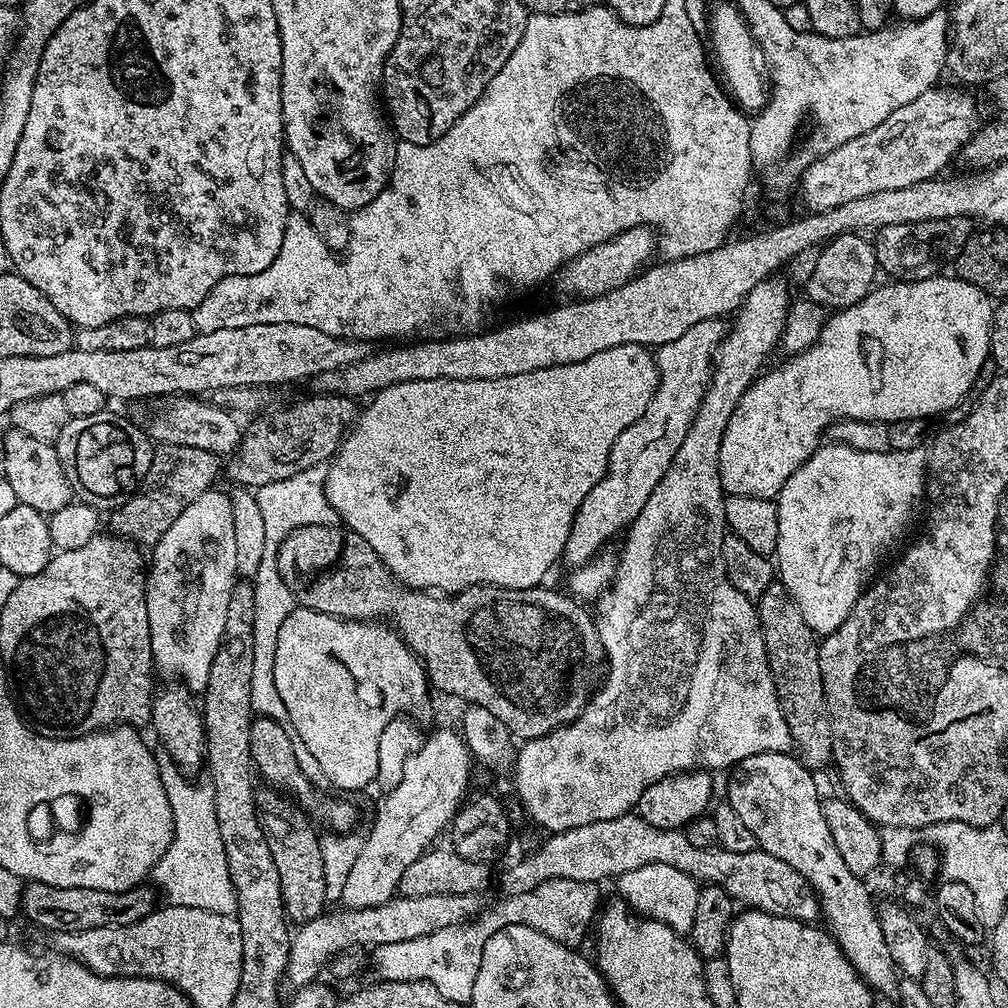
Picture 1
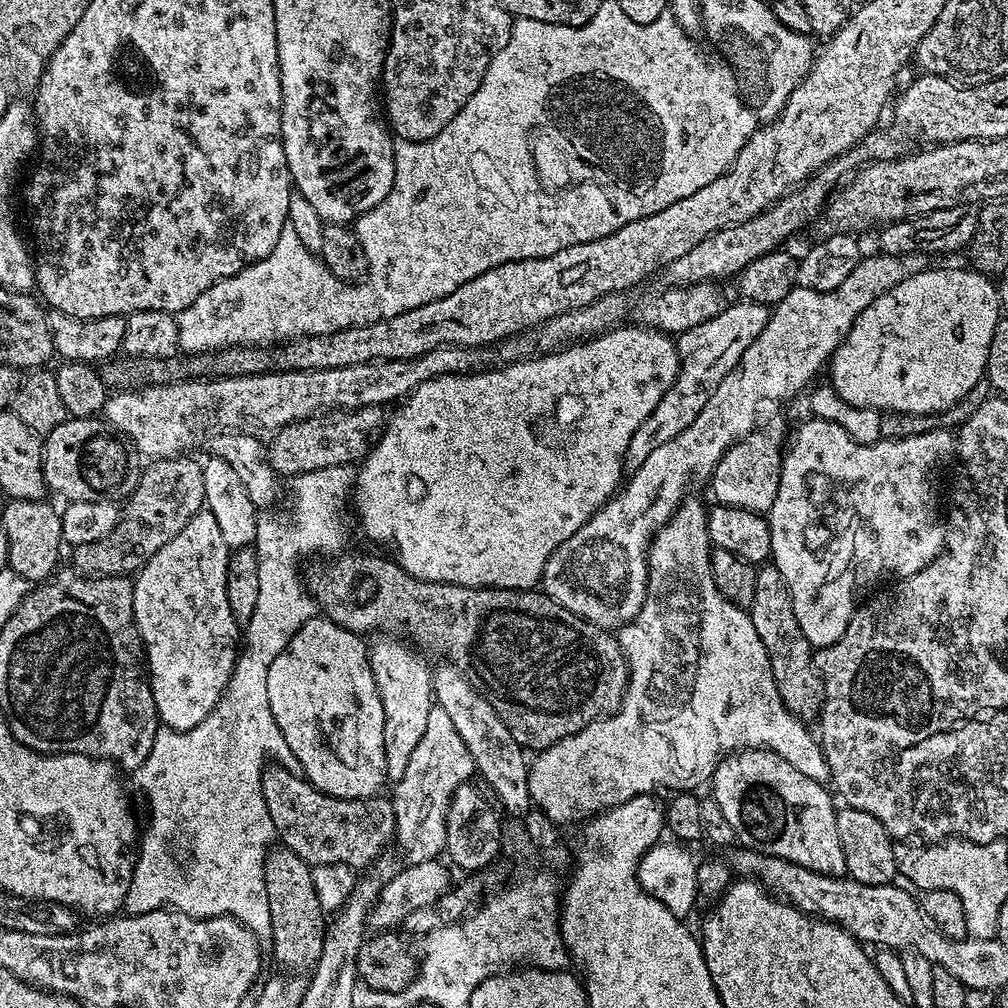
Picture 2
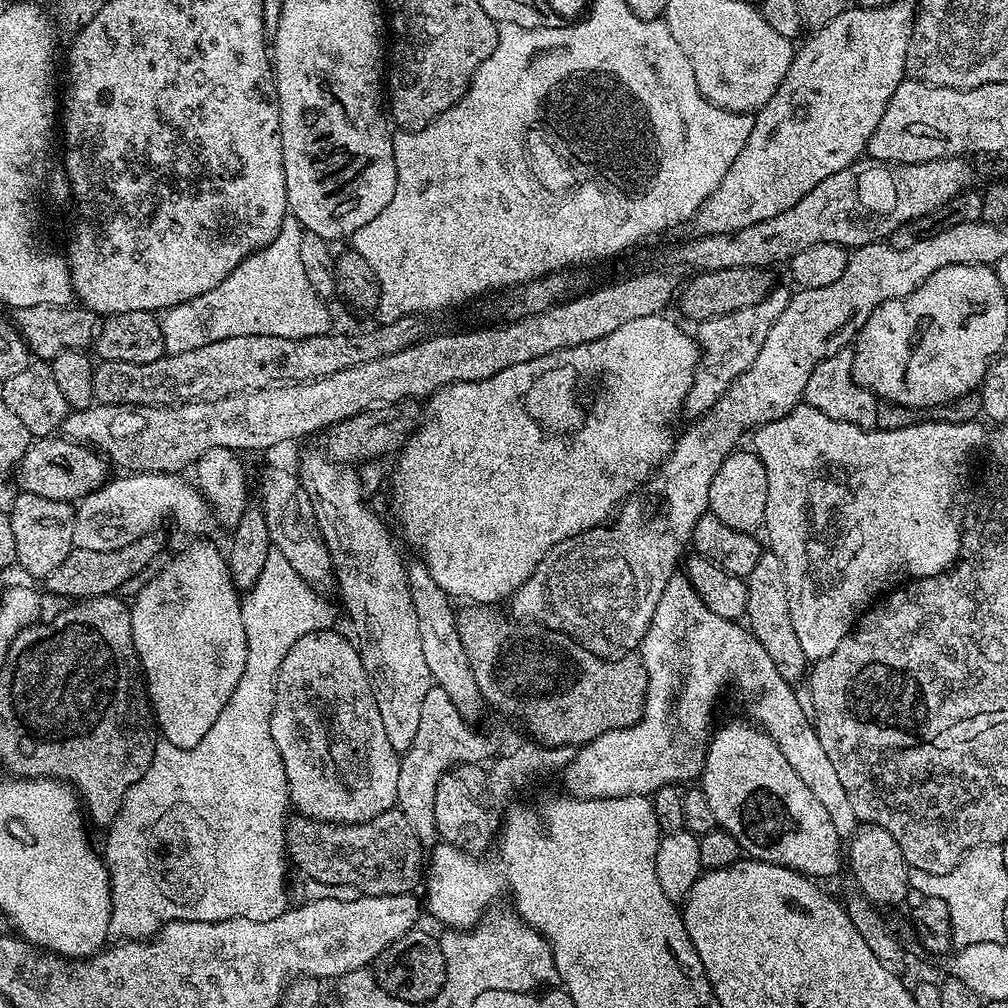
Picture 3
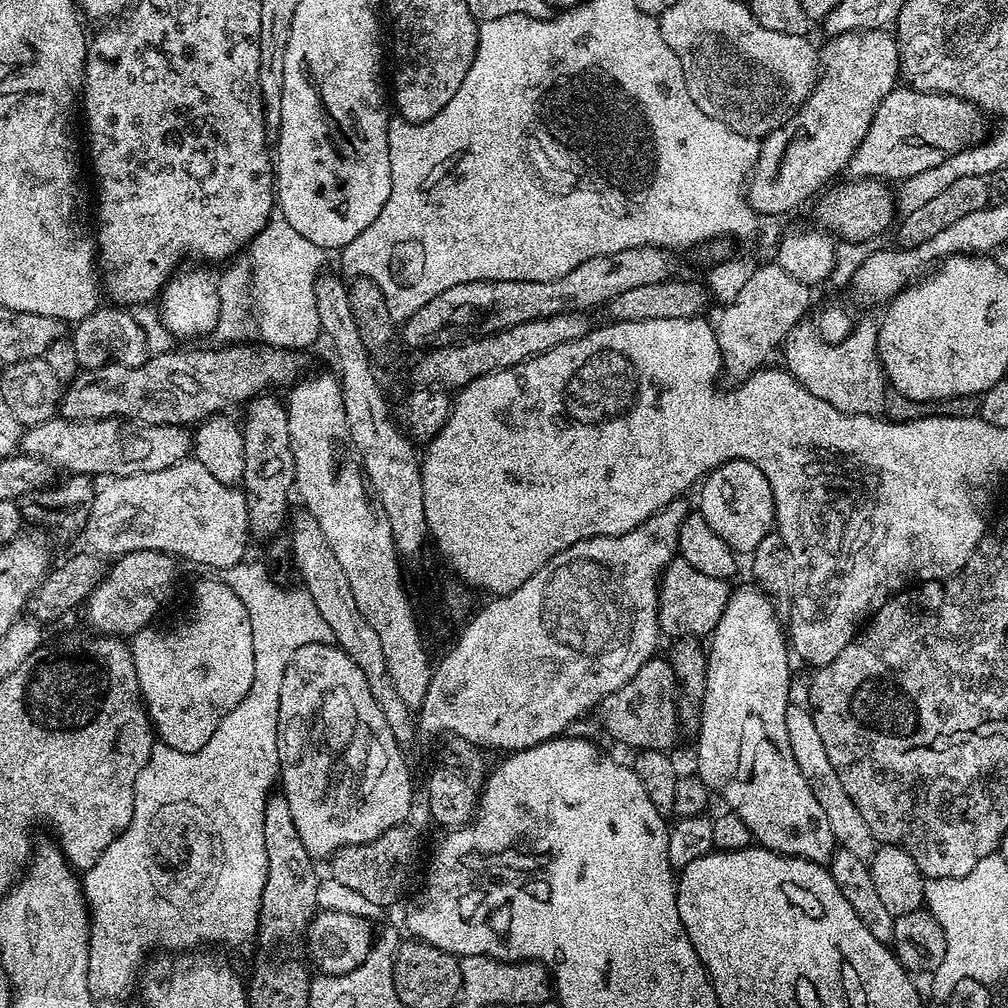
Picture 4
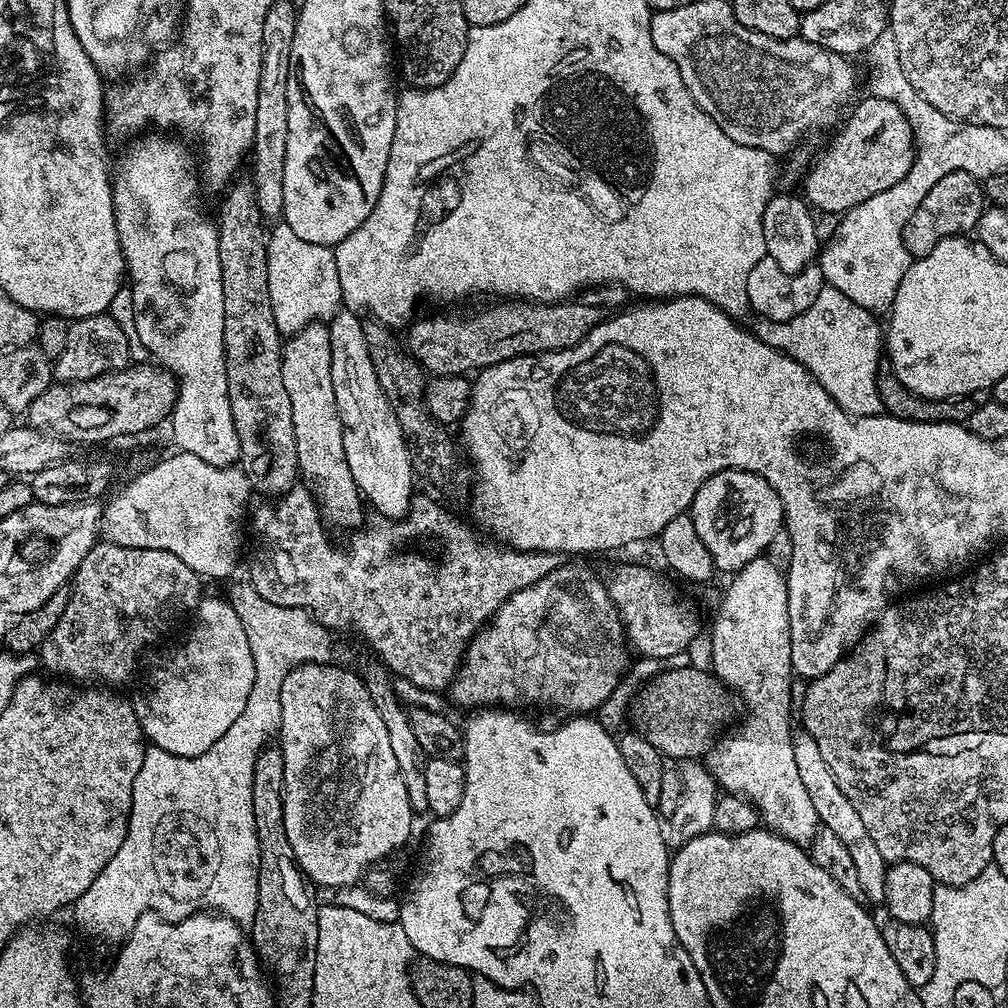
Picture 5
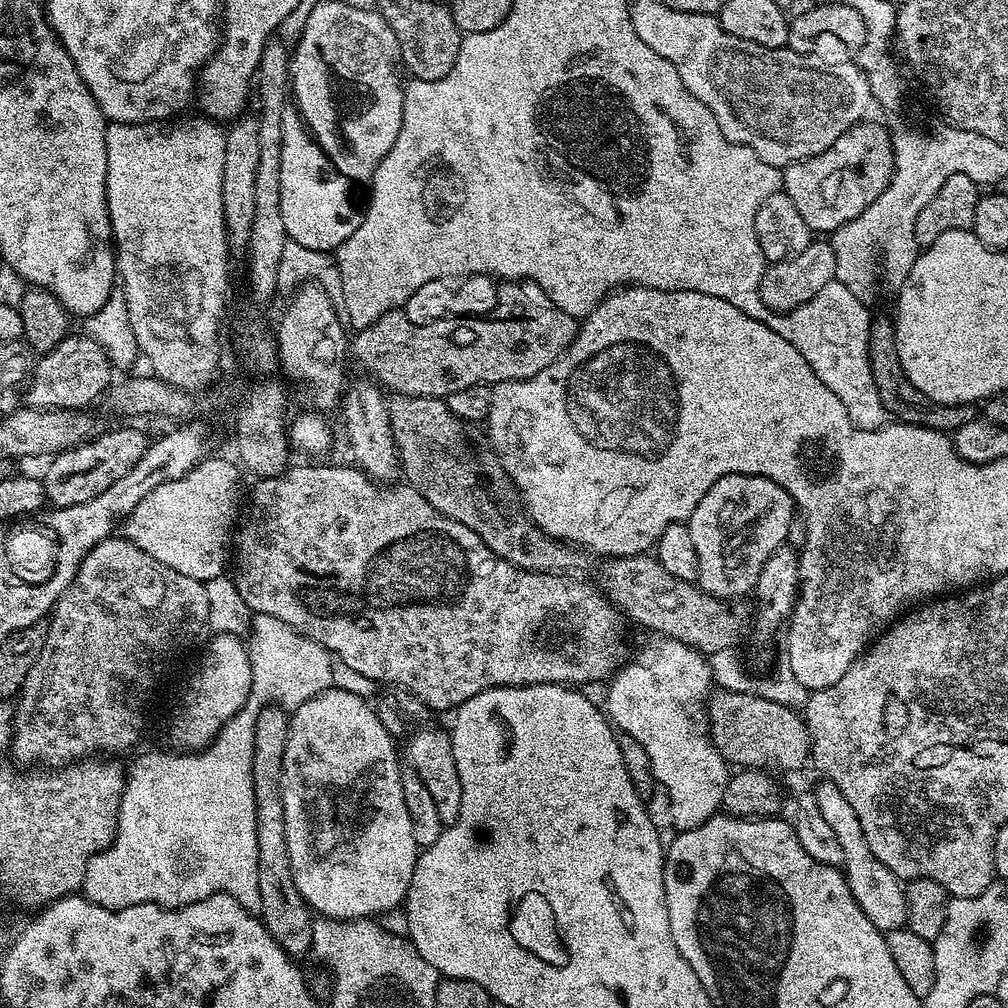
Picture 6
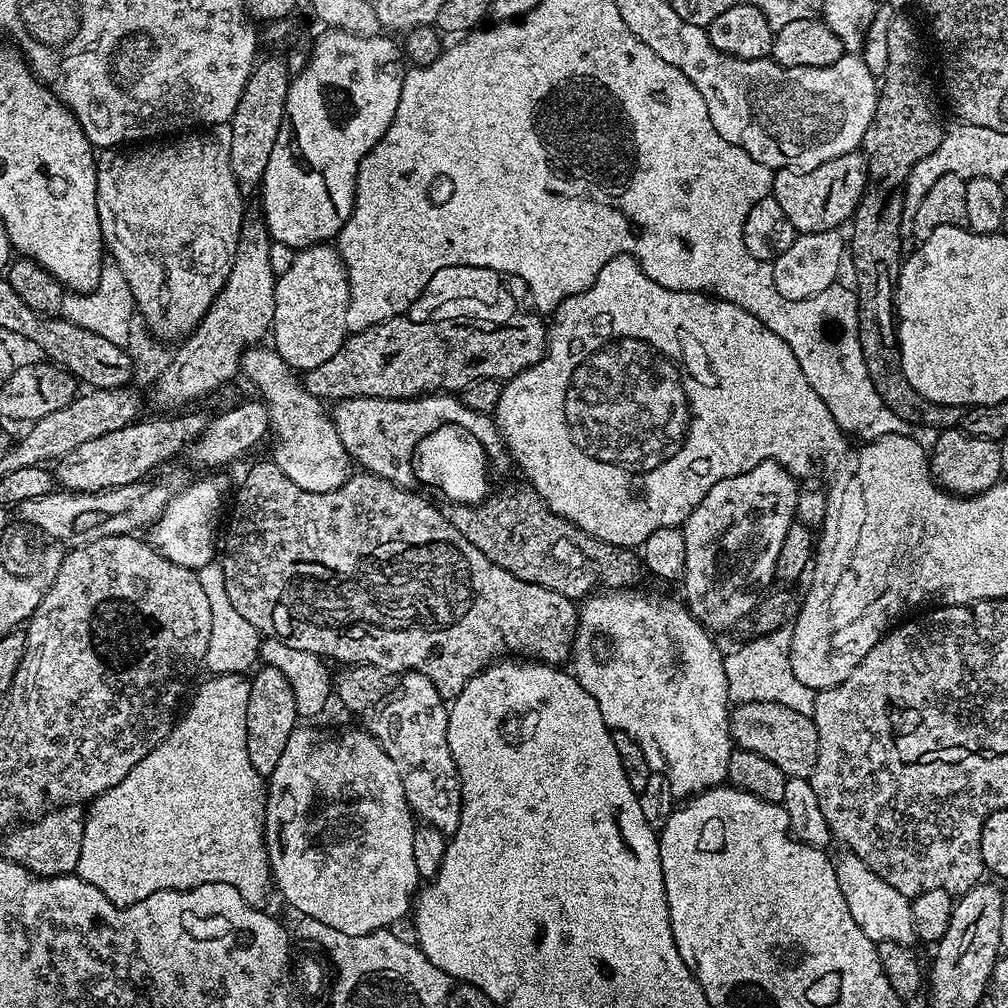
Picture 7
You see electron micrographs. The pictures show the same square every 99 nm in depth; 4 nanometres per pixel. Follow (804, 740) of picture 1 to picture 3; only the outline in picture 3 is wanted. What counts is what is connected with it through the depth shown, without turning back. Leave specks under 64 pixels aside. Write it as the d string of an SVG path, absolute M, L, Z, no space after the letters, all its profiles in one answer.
M771 550L761 551L754 570L746 577L748 597L746 598L746 624L758 642L762 642L762 650L770 654L770 662L782 678L796 682L809 671L810 661L798 642L798 634L794 630L794 621L790 619L790 594L786 590L786 574L782 566L782 558Z

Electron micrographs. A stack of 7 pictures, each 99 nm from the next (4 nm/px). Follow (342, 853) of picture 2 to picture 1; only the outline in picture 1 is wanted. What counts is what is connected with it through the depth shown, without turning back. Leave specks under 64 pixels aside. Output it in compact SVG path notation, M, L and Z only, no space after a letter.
M257 715L253 719L250 728L250 752L253 767L257 773L259 775L261 773L272 785L278 787L276 789L290 795L311 819L316 818L328 826L328 830L333 833L349 833L356 828L354 826L358 820L358 812L355 806L348 801L351 799L342 796L332 798L320 792L322 790L317 790L317 787L304 776L296 762L292 742L279 721L262 715Z

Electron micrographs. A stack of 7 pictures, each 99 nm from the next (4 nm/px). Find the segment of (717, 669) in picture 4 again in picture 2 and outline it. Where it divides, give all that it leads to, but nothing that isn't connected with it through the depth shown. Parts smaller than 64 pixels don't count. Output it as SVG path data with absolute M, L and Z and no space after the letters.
M746 748L743 752L727 756L714 770L710 796L718 802L726 822L734 826L739 847L781 856L827 876L843 876L846 873L846 858L842 858L842 842L838 842L837 805L832 804L833 793L824 787L821 781L798 774L798 770L794 770L794 766L790 766L790 762L782 759L777 752L769 752L767 748Z

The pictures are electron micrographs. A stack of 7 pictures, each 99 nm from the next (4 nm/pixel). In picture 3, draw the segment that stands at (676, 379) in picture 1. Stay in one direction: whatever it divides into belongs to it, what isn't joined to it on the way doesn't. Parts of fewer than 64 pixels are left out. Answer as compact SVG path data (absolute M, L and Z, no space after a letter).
M773 287L768 296L752 308L734 310L725 316L713 316L702 321L694 332L694 339L700 345L700 360L696 363L696 373L692 379L690 390L684 399L683 415L699 418L709 412L722 398L722 394L744 373L758 358L758 350L762 350L762 342L766 342L766 334L770 334L770 326L786 310L792 292L789 289Z

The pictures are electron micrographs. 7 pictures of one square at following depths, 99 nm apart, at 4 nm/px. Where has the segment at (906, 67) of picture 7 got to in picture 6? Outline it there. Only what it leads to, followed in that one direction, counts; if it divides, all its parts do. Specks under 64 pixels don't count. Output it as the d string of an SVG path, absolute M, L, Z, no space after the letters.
M873 326L868 332L868 361L870 374L874 374L874 386L878 386L878 398L882 398L882 406L893 421L902 424L913 424L919 428L933 428L945 434L951 434L956 429L966 426L966 422L977 419L978 412L970 404L943 404L934 402L934 398L926 398L910 378L902 370L902 362L898 358L896 345L896 329Z

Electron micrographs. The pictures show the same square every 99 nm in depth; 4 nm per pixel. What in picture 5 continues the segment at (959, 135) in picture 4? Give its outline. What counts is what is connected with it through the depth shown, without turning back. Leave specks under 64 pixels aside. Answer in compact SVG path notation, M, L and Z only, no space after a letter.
M871 94L852 112L852 117L844 124L832 145L821 154L820 160L811 161L803 177L805 201L817 213L837 212L843 214L857 208L866 198L890 190L910 170L916 157L915 138L910 122L898 106L886 98Z

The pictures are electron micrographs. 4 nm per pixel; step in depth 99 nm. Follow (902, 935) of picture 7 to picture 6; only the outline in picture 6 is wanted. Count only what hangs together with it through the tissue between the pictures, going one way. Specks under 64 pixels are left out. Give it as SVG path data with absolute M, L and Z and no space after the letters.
M827 778L821 779L819 782L821 784L815 785L814 788L818 810L826 817L826 823L834 829L834 835L838 837L838 843L842 845L844 881L850 886L850 894L854 894L854 902L858 902L858 906L862 906L862 914L866 914L866 918L870 918L870 922L874 922L874 926L883 933L905 927L908 922L908 907L904 898L905 885L900 877L895 876L886 866L882 866L882 862L878 862L878 858L874 858L874 850L870 850L870 846L866 842L866 834L862 834L862 824L858 822L854 810L850 807L850 802L846 802L846 798L843 797L842 790L838 790L838 786L834 786L832 781Z

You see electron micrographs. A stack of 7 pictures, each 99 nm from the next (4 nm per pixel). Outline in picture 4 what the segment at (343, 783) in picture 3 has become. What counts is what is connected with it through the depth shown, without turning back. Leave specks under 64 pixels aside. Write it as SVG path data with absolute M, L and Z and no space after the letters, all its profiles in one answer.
M307 644L294 650L294 658L286 666L286 674L282 674L282 694L278 702L278 758L280 759L279 783L282 795L290 802L290 814L294 817L294 826L298 829L298 838L302 838L302 846L313 858L331 858L340 848L358 846L369 843L385 834L392 827L403 825L412 812L412 776L408 773L406 753L401 750L400 743L390 734L390 726L386 726L386 718L382 718L382 710L378 702L374 702L374 694L370 694L370 686L366 674L354 666L354 658L342 649L330 644Z

